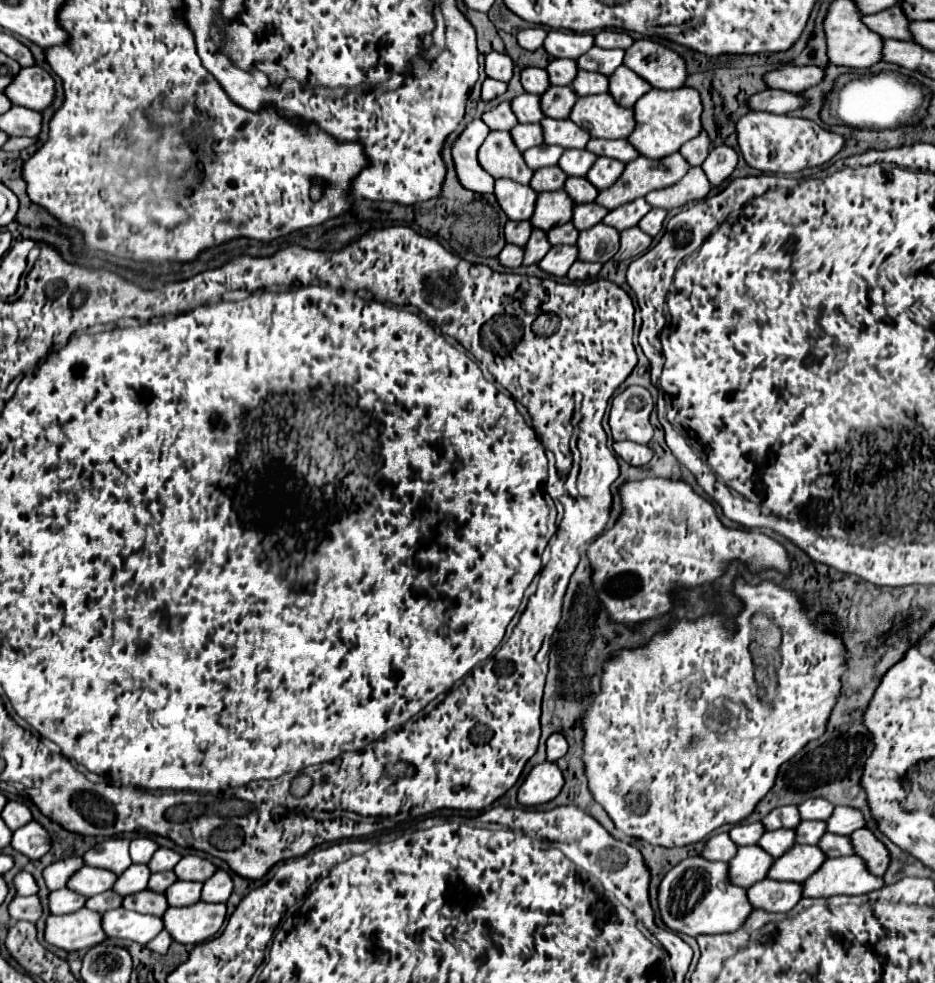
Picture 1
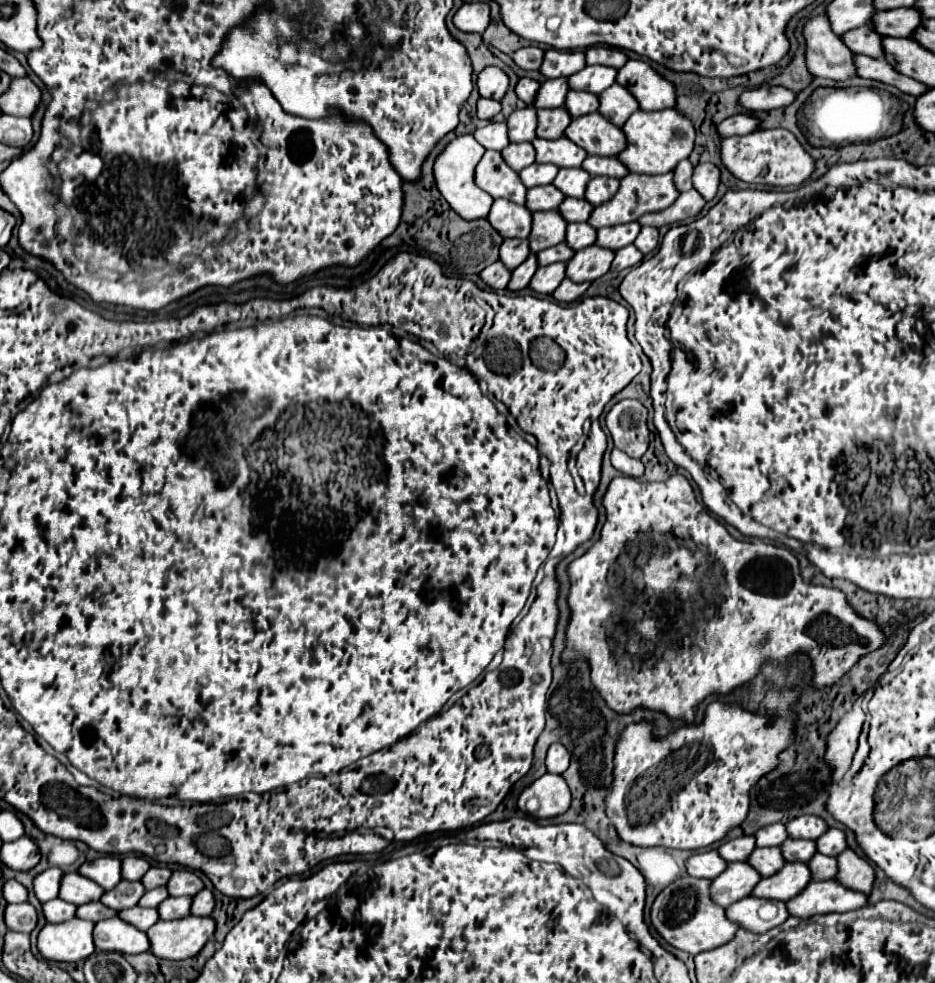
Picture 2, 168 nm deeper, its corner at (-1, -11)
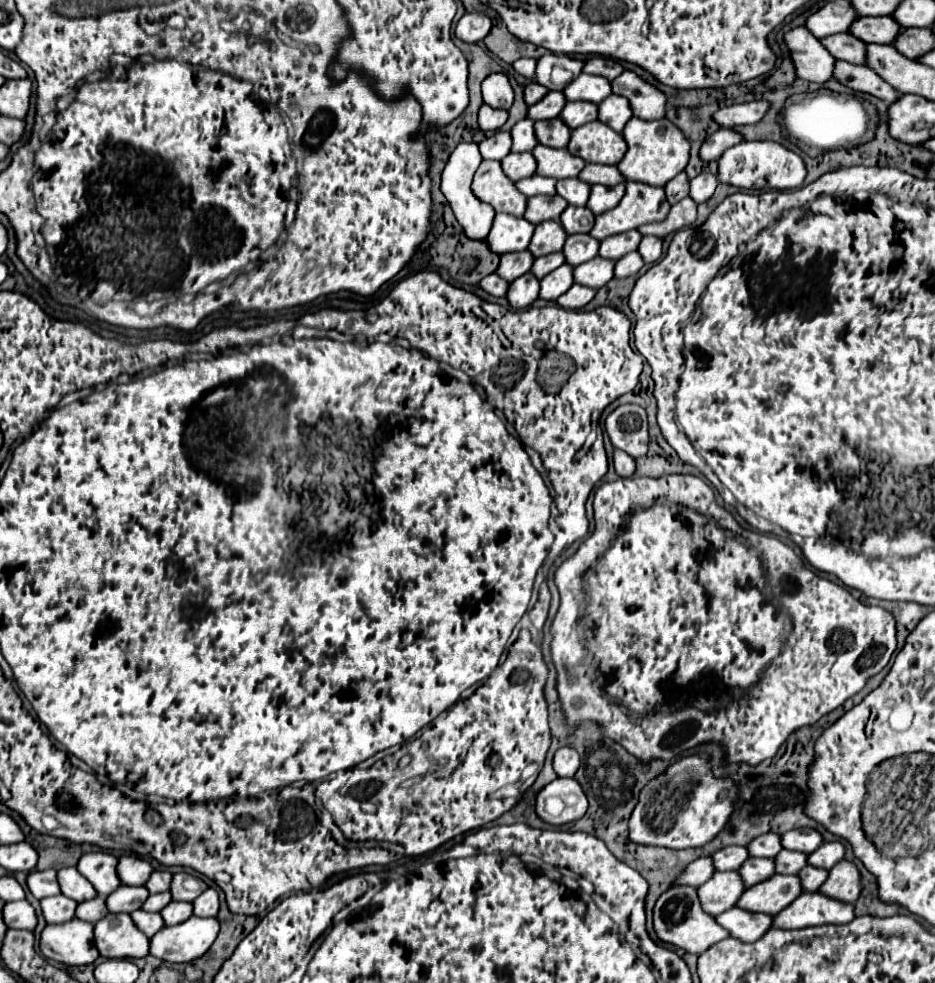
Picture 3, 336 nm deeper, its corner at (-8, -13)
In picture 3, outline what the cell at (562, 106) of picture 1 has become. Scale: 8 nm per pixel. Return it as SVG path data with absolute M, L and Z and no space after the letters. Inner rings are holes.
M547 119L547 121L537 121L535 123L535 137L539 143L547 145L547 147L567 147L569 137L571 137L571 129L557 119Z

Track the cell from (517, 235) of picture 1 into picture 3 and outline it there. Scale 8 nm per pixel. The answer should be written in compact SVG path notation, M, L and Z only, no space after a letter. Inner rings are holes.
M529 251L505 253L505 255L501 255L501 263L499 263L495 273L511 283L517 277L525 275L527 271L531 271L531 265L533 265L533 255Z

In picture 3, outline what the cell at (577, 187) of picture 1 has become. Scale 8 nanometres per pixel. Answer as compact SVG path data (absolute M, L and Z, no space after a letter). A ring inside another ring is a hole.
M567 207L561 217L559 223L563 225L567 235L575 235L575 233L589 233L593 229L595 223L595 215L591 211L587 211L587 207Z

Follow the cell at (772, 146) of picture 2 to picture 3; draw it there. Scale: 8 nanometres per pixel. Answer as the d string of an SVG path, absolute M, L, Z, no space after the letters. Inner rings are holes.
M743 141L727 149L721 155L719 167L717 167L719 183L727 183L737 189L757 189L757 191L795 189L803 183L805 175L807 175L807 169L801 157L775 141Z

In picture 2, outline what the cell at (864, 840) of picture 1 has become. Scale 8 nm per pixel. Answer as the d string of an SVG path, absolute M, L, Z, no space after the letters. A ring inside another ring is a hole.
M850 847L844 853L840 853L836 859L840 861L836 877L842 881L842 885L870 895L874 879L876 879L874 867Z

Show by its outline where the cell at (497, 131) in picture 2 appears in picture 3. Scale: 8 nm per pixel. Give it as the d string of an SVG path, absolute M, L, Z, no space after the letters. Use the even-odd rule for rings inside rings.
M497 131L479 143L479 151L483 159L501 161L511 151L511 135L507 131Z

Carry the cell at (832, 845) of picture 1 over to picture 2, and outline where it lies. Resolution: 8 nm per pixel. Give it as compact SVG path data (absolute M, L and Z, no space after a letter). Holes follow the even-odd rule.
M816 853L812 857L812 861L808 861L808 867L812 869L812 879L814 881L832 879L838 873L836 857L828 857L828 855L822 855L822 853Z

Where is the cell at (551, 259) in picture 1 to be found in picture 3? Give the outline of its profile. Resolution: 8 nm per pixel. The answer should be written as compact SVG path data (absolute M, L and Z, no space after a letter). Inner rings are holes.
M565 263L541 279L539 297L545 301L557 301L557 297L561 297L571 285L573 285L573 267Z

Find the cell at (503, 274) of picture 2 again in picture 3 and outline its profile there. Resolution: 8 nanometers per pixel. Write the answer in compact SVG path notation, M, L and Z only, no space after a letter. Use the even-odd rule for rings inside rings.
M491 273L491 275L487 275L485 279L481 279L481 283L479 283L479 287L485 291L485 293L489 293L489 295L493 295L493 297L503 297L505 293L507 293L507 281L505 279L501 279L499 275L495 275L495 273Z

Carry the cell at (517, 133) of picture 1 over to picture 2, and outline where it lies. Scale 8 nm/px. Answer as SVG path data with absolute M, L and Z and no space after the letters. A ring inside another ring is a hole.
M510 143L508 147L502 149L502 155L504 155L504 161L514 169L514 171L520 171L528 165L534 163L534 155L536 151L532 149L532 143Z

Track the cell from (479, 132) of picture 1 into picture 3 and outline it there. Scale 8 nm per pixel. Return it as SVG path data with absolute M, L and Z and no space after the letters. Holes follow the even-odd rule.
M459 143L457 149L451 153L447 167L443 171L443 177L441 177L441 191L447 197L453 213L455 213L455 219L463 227L463 233L469 239L475 239L475 241L483 241L489 235L489 229L491 229L491 223L493 223L493 217L495 217L495 211L487 203L481 203L471 193L471 179L473 179L473 173L477 171L481 161L483 161L483 157L479 153L477 143Z

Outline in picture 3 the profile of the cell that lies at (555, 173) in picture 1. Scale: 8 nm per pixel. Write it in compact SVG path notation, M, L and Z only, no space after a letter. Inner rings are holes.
M539 195L539 197L531 197L527 199L527 209L525 209L525 219L533 225L539 225L543 221L549 219L559 219L559 215L565 211L567 201L559 195L547 197L547 195Z

